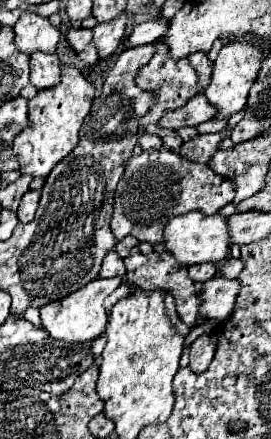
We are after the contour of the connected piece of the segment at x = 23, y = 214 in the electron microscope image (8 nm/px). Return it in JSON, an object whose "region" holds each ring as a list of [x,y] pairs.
{"region":[[[28,191],[22,197],[20,207],[18,207],[18,219],[20,219],[20,223],[30,223],[34,219],[38,201],[40,201],[40,191]]]}

